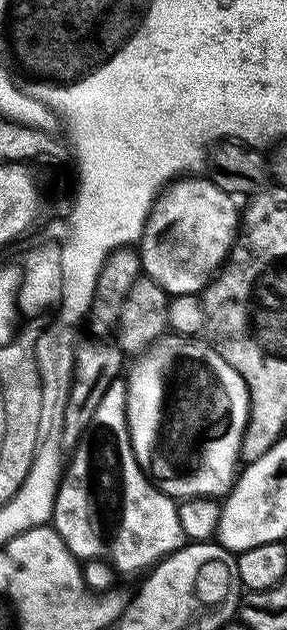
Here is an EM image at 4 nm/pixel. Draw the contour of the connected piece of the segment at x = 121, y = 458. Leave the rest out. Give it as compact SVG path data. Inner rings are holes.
M123 380L106 387L90 427L70 457L68 474L59 478L50 513L52 509L51 524L73 557L95 561L108 549L107 560L117 574L143 574L185 544L177 502L153 484L136 461L128 436L128 387Z

